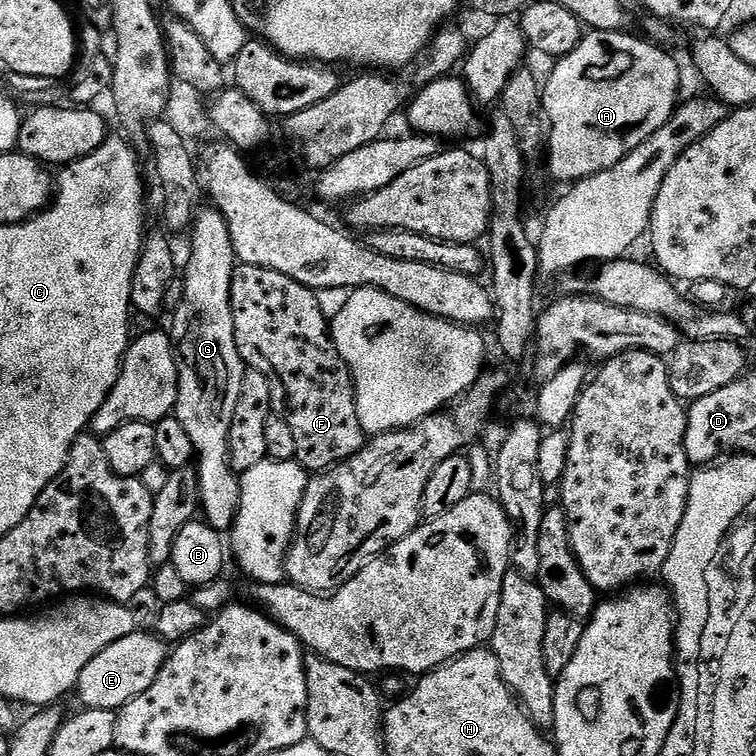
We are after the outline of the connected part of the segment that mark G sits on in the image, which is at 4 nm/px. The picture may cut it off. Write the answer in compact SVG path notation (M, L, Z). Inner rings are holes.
M204 206L197 211L190 229L191 236L188 265L182 268L184 292L175 305L176 313L170 327L178 366L178 398L174 415L178 422L182 422L186 434L190 434L190 442L194 442L196 447L203 519L224 534L236 521L240 505L240 476L232 471L232 454L228 445L234 406L238 406L246 371L234 338L232 313L232 275L238 261L234 242L230 242L230 226L226 226L226 218L222 218L216 208Z

